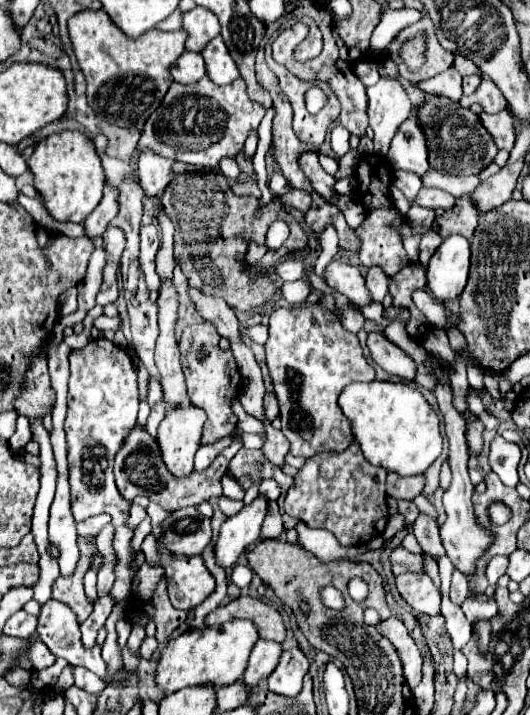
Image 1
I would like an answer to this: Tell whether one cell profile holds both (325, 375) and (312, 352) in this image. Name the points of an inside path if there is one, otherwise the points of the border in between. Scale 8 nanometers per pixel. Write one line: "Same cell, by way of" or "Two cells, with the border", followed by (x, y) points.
Same cell, by way of (313, 364)

